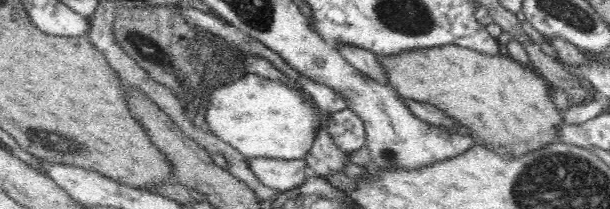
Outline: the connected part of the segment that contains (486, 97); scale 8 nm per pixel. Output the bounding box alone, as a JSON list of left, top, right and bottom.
[377,45,563,155]

